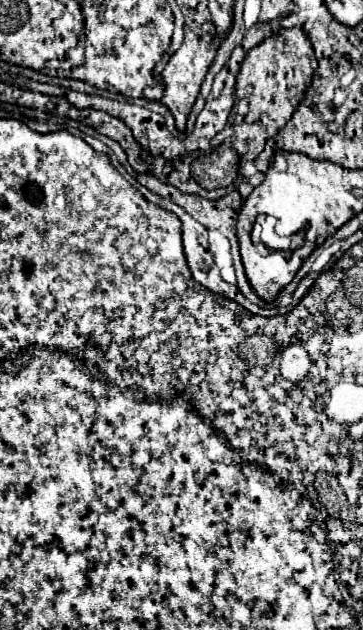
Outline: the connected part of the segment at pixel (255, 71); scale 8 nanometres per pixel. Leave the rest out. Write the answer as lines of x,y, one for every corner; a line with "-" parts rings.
284,29
280,37
270,37
268,41
252,47
240,65
234,87
274,87
274,115
280,119
280,129
290,121
292,113
302,103
306,89
312,83
318,63
312,45
302,29

